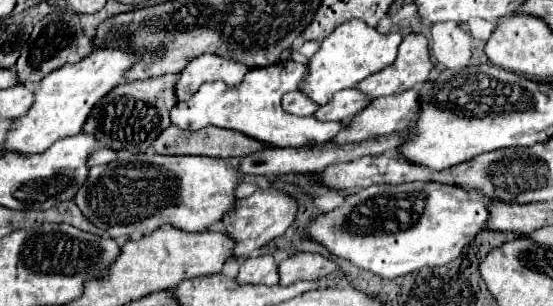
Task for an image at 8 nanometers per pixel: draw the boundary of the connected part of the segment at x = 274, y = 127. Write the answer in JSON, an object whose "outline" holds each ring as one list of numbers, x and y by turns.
{"outline":[[280,61,268,67,250,69,240,87,224,87,224,83,204,83,190,99,180,101,170,111,170,121,184,131,200,131,204,127,220,127,244,133,252,139,258,139,272,147,304,147,304,145,322,145,332,139,338,131,344,129,342,123,322,123,314,117,296,117,288,115,280,107,284,93,298,91,300,79,304,77,306,65,296,61]]}

